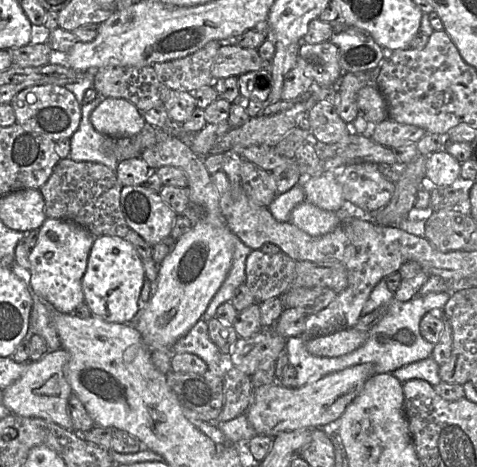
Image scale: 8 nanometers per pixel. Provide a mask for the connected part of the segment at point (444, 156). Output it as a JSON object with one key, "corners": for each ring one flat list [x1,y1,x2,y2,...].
{"corners":[[445,150,430,154,426,159,426,183,430,187,448,187,460,178,461,163]]}

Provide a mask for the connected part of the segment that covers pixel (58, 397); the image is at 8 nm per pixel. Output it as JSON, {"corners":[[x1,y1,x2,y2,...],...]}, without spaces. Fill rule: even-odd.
{"corners":[[64,349,47,352,40,360,26,363,23,375,3,390,3,404,15,415,51,421,67,430,73,430,68,411,68,400,73,393,66,375,69,354]]}

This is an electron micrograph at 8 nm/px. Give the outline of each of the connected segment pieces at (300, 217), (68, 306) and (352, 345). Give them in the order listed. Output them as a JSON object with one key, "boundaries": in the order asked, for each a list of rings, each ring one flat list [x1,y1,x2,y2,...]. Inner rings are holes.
{"boundaries":[[[303,201,292,210,289,222,311,236,322,236,338,227,345,217,345,212,326,211]],[[47,218,40,228,39,241,29,255,32,292,58,312,71,314,84,302,82,278,95,238,88,230,75,223]],[[349,328,333,334,309,338,306,341,307,351,319,357,337,357,358,349,367,338,355,328]]]}

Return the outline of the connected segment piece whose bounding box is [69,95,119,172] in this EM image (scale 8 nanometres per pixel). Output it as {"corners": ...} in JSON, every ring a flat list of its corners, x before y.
{"corners":[[102,95,81,106,79,128,70,138,69,158,74,161,101,163,116,172,119,161,113,155,112,143,116,139,107,137,94,129,90,122,91,112,105,99]]}

